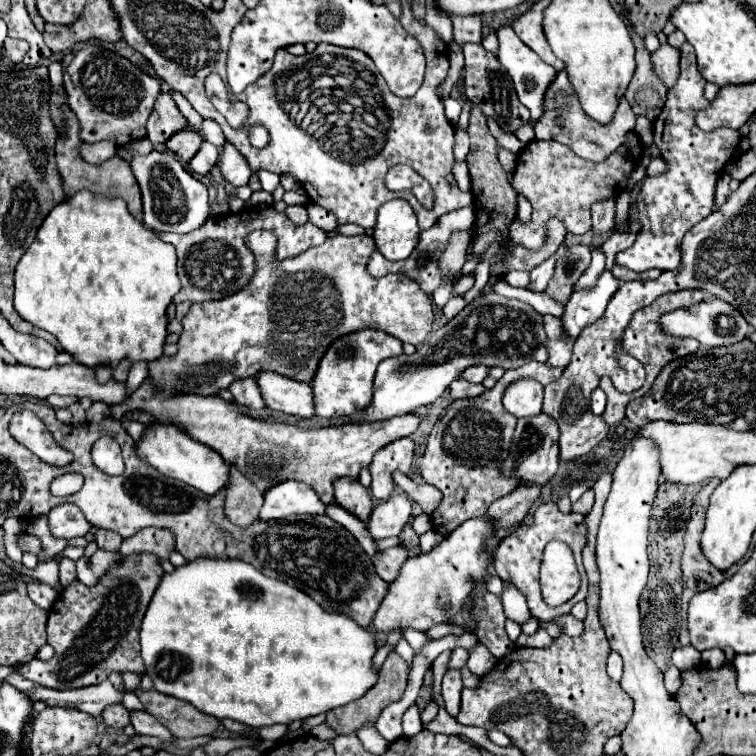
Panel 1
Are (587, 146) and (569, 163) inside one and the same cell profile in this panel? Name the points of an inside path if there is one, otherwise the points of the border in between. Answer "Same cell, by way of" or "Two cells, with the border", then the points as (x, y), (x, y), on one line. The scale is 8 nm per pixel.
Two cells, with the border (554, 140), (568, 146), (577, 156), (583, 159), (583, 162), (601, 163), (615, 150)

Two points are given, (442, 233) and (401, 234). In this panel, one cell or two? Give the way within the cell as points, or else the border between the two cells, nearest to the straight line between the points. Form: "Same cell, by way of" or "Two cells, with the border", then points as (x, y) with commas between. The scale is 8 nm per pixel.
Two cells, with the border (376, 249), (387, 260), (392, 260), (393, 262), (404, 260), (417, 247), (420, 231)

